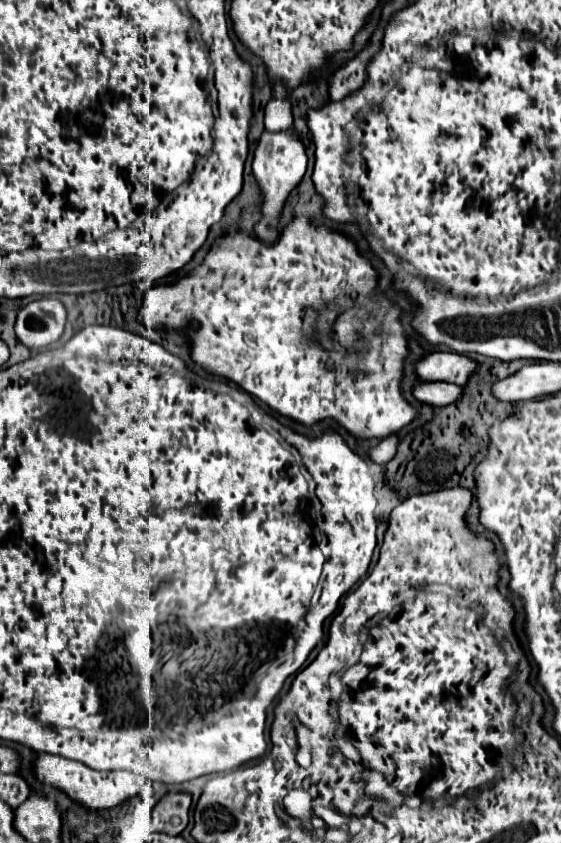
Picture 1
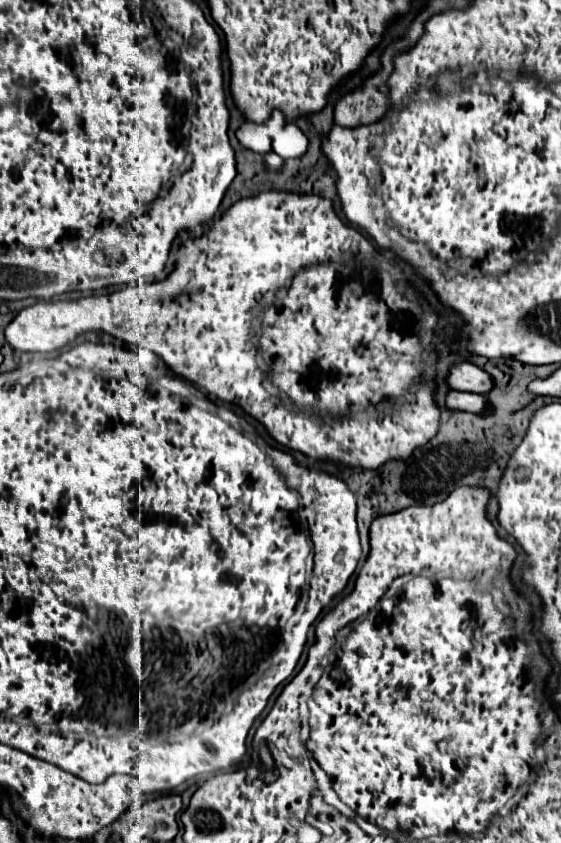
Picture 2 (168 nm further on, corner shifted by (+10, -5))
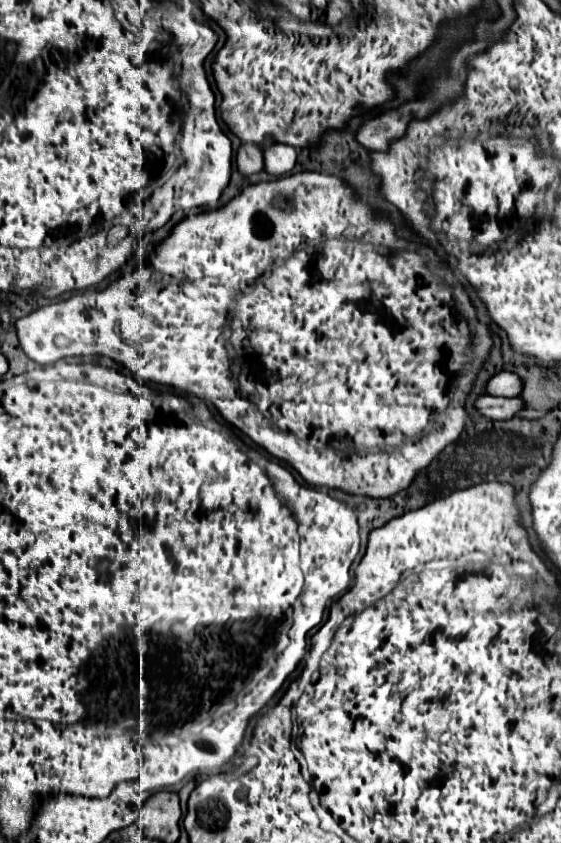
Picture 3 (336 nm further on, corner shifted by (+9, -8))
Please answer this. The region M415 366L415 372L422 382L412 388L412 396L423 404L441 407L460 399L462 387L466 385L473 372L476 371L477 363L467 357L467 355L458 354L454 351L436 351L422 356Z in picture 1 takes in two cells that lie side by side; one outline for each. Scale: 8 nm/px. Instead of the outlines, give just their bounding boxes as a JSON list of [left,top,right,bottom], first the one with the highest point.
[[415,351,477,387],[412,381,462,407]]

